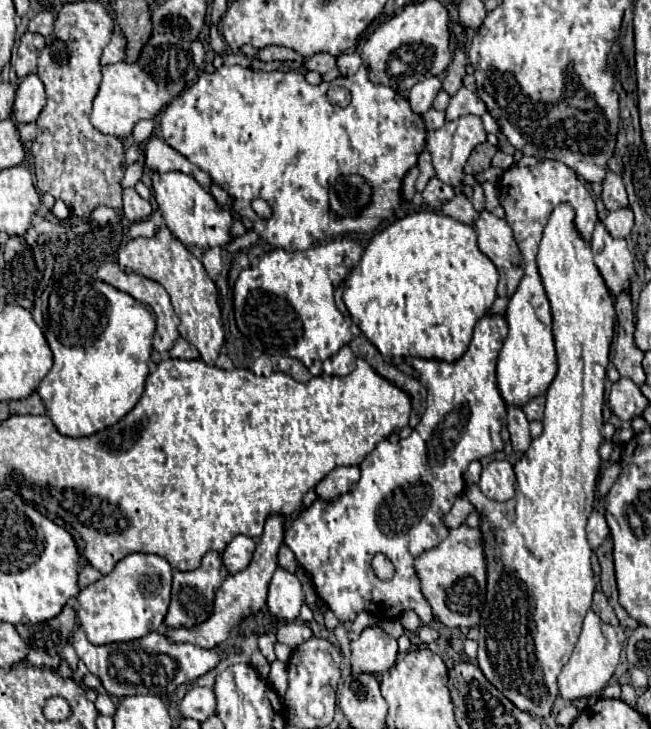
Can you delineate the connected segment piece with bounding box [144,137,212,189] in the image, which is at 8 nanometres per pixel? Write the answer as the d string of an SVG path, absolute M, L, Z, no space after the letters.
M152 137L148 139L146 147L144 147L144 155L146 155L146 165L152 171L158 173L166 173L166 171L182 171L186 175L192 173L192 177L204 187L208 189L212 185L212 179L206 171L202 171L200 167L192 165L184 155L180 155L176 149L172 149L164 139Z

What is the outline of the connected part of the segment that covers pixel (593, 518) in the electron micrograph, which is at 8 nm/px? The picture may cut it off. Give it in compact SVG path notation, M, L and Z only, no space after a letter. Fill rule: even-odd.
M596 511L590 515L588 525L586 525L586 531L588 531L588 541L590 541L590 547L592 547L592 549L600 547L602 541L604 541L604 539L608 537L608 533L610 533L604 515L600 515L600 513L596 513Z

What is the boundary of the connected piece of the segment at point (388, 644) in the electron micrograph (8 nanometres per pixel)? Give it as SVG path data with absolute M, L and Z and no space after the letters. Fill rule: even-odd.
M380 627L364 629L360 637L350 643L350 649L350 665L354 673L384 673L394 665L398 655L396 639Z

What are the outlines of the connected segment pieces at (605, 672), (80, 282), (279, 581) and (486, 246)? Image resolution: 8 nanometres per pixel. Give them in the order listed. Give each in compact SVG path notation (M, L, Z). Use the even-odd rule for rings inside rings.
M590 609L584 617L582 633L580 633L580 639L578 639L574 651L572 651L572 657L564 665L564 669L558 677L560 695L564 699L570 699L570 701L578 699L578 697L592 697L592 695L602 697L602 689L606 687L606 683L614 675L614 669L618 665L618 659L620 659L620 653L624 649L625 640L626 637L622 627L612 627L612 625L604 623Z
M68 273L46 289L46 305L34 305L32 315L54 353L54 367L40 381L38 395L46 405L46 413L62 435L86 437L118 423L142 397L148 377L148 361L152 353L152 337L156 319L148 307L116 287L88 277L86 273Z
M276 569L268 589L268 609L286 621L294 621L300 613L304 601L302 583L298 577L286 569Z
M482 211L476 221L476 233L480 251L490 257L498 269L498 297L510 297L524 275L524 257L512 237L512 229L504 219Z

